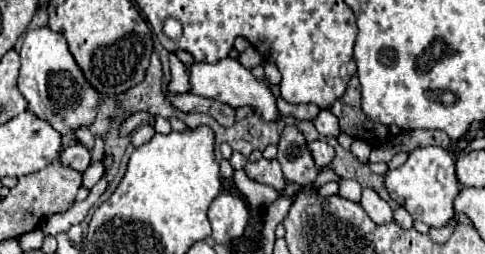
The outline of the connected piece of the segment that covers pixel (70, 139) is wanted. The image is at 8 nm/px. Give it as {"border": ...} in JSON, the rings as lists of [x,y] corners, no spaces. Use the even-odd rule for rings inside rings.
{"border":[[[48,26],[30,30],[22,42],[20,50],[20,76],[18,90],[28,102],[28,110],[36,114],[36,118],[50,122],[58,134],[62,134],[62,146],[78,144],[76,138],[78,128],[90,128],[96,120],[98,106],[102,96],[86,82],[82,70],[74,62],[74,56],[68,50],[66,38]]]}

